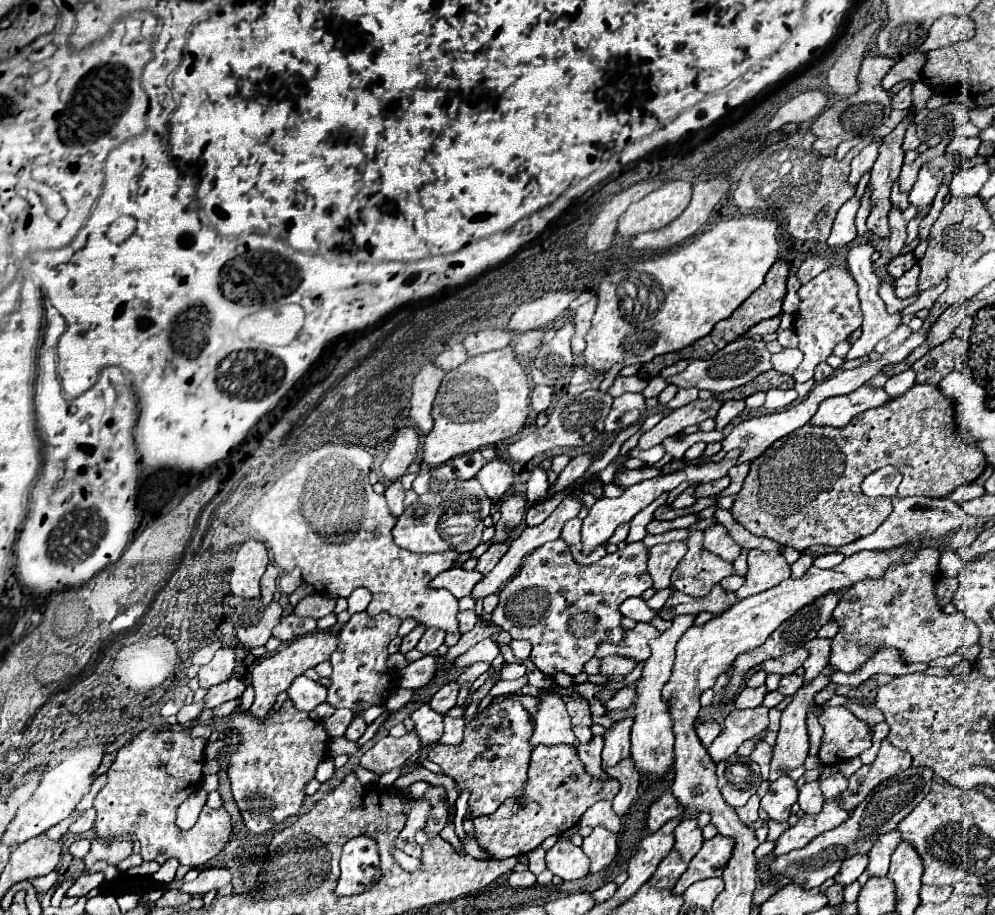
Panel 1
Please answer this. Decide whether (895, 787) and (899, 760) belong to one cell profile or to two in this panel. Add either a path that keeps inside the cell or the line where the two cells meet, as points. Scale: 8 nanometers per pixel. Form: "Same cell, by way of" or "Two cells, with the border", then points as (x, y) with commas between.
Two cells, with the border (850, 814), (877, 785), (898, 775), (900, 772), (906, 771), (912, 766)

